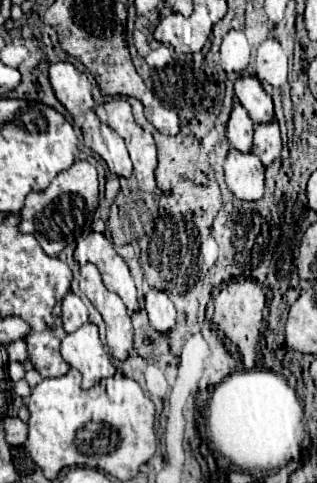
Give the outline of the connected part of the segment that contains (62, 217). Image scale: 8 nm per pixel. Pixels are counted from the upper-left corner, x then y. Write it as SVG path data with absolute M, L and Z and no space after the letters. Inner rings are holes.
M76 161L70 169L60 171L46 189L32 191L26 197L26 205L20 213L22 217L20 231L34 235L36 241L42 245L42 249L54 257L66 245L76 241L82 233L90 231L96 207L98 207L96 167L90 165L88 161ZM72 203L74 203L74 213L72 213Z

